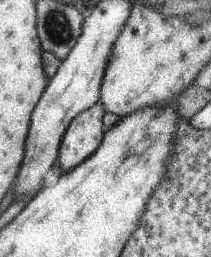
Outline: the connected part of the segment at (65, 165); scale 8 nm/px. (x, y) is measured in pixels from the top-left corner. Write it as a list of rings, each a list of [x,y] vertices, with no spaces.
[[[97,102],[78,114],[65,131],[58,150],[57,166],[69,172],[91,156],[101,144],[105,109]]]

